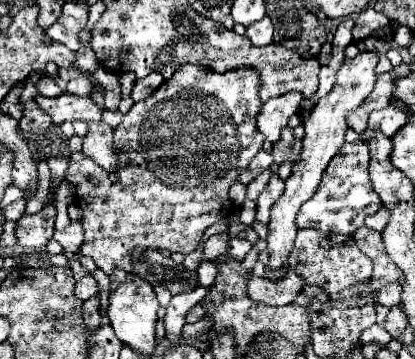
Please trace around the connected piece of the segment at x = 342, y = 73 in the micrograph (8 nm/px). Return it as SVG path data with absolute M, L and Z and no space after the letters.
M360 52L356 58L346 58L344 66L338 70L338 80L332 88L332 92L328 92L324 98L320 98L316 102L316 106L312 108L310 116L304 122L304 138L302 138L302 152L298 156L296 166L292 168L290 178L286 180L286 190L284 194L276 200L276 204L272 206L272 218L268 224L268 250L270 250L270 264L272 270L278 270L286 264L286 258L294 246L294 238L298 232L296 226L296 214L300 210L300 206L312 198L312 194L316 192L320 178L328 166L328 162L338 154L338 150L344 144L344 134L346 134L346 114L352 112L354 108L358 108L362 104L362 100L372 92L374 84L376 84L376 68L378 64L378 54L376 52Z

